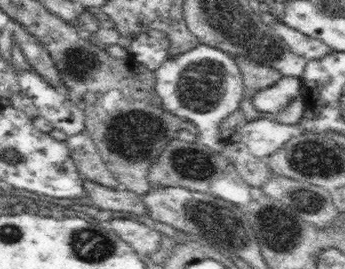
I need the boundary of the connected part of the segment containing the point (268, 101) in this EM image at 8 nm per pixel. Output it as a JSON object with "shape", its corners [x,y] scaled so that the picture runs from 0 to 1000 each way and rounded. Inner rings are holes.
{"shape":[[[820,283],[800,312],[748,335],[733,353],[730,383],[754,416],[812,416],[823,409],[843,372],[878,353],[875,297],[849,283]]]}

